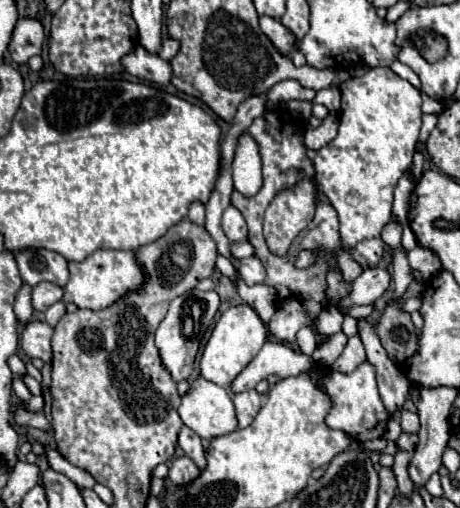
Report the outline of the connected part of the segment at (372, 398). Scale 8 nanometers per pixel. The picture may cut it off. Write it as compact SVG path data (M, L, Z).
M365 361L349 375L343 375L339 371L331 371L323 377L321 385L327 391L327 395L331 397L331 401L335 403L333 409L329 411L329 417L325 419L325 423L331 429L343 429L345 433L349 433L357 441L371 441L371 439L377 439L385 433L385 407L383 407L383 401L377 393L373 365L369 365Z

